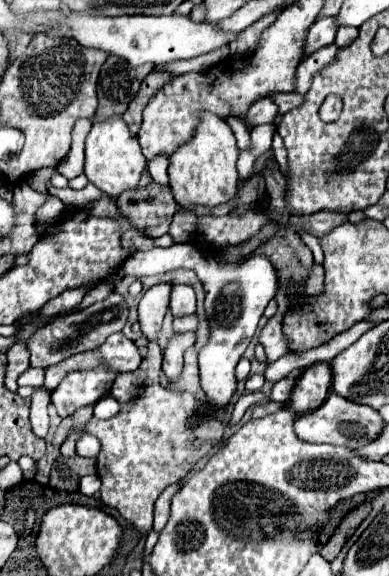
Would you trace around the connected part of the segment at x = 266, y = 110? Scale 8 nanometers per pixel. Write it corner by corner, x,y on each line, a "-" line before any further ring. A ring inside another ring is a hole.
268,97
252,103
248,107
248,113
244,117
244,121
248,123
248,127
256,127
256,125
262,125
262,123
272,123
278,115
278,107
274,101
270,101

